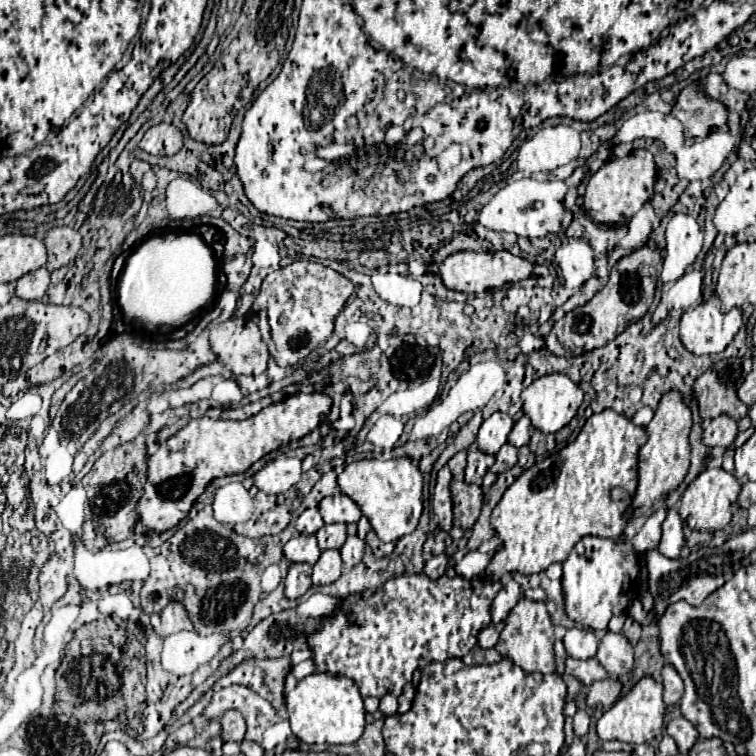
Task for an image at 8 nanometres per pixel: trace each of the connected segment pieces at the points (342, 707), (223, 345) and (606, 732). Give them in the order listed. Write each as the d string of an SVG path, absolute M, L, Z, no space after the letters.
M316 672L306 678L302 678L294 690L286 694L286 710L288 710L288 720L292 726L292 732L306 744L354 744L362 732L364 732L364 700L358 692L358 686L354 680L330 672Z
M226 320L210 326L210 346L230 372L244 376L262 374L270 358L270 352L260 338L260 330L252 320L244 324Z
M644 676L602 714L598 720L598 736L602 740L622 740L630 744L652 742L664 730L664 712L666 704L662 700L662 684L652 676Z

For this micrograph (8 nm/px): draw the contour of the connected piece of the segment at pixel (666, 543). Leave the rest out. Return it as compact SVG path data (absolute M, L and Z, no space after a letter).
M670 508L666 520L662 522L662 538L658 542L658 552L664 554L666 558L678 558L682 546L684 546L682 520L676 508Z

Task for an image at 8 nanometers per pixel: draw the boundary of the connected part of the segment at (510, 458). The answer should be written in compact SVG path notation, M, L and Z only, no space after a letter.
M504 444L498 452L496 452L496 462L494 462L494 466L490 468L494 474L500 474L500 472L506 472L506 470L510 470L514 464L516 464L516 460L518 460L518 448L516 446L512 446L512 444Z

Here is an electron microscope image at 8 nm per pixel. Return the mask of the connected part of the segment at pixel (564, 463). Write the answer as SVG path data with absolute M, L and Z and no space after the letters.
M614 410L592 414L574 442L522 472L522 476L518 476L516 482L506 490L492 512L492 526L502 538L504 546L492 558L496 558L504 570L540 574L550 564L564 562L582 536L600 536L612 540L622 538L628 524L626 514L632 506L632 498L638 486L638 450L646 440L646 428L632 424L632 420L624 414Z

